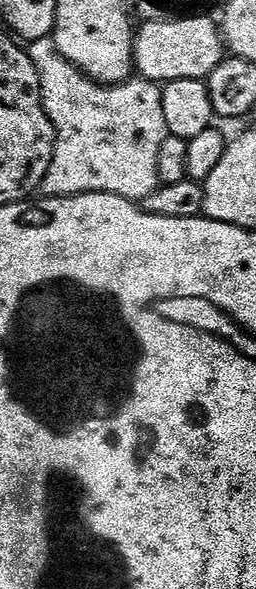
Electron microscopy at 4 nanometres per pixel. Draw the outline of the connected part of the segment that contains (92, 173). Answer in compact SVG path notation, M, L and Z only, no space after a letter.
M52 37L31 42L26 49L40 80L44 110L56 132L54 159L39 192L44 197L77 197L79 193L109 193L142 203L160 185L158 151L168 138L162 115L161 86L154 81L130 79L122 85L99 85L61 55Z

